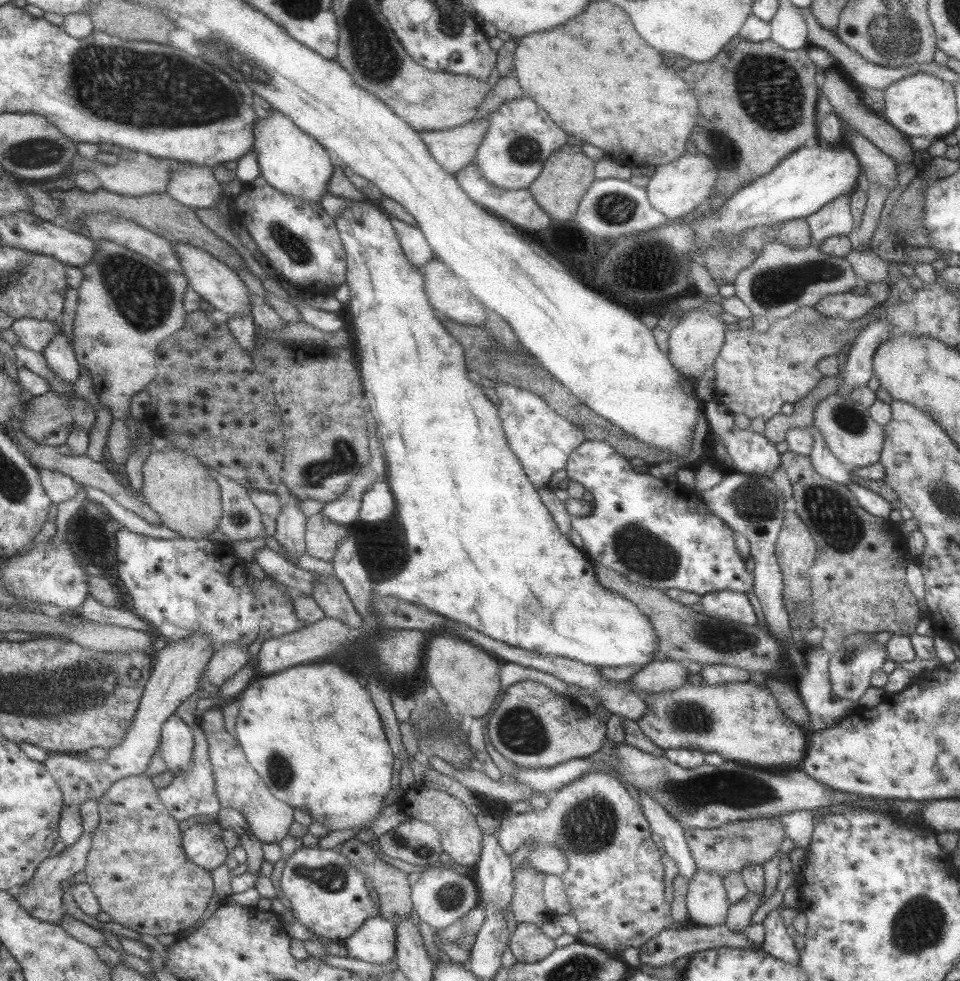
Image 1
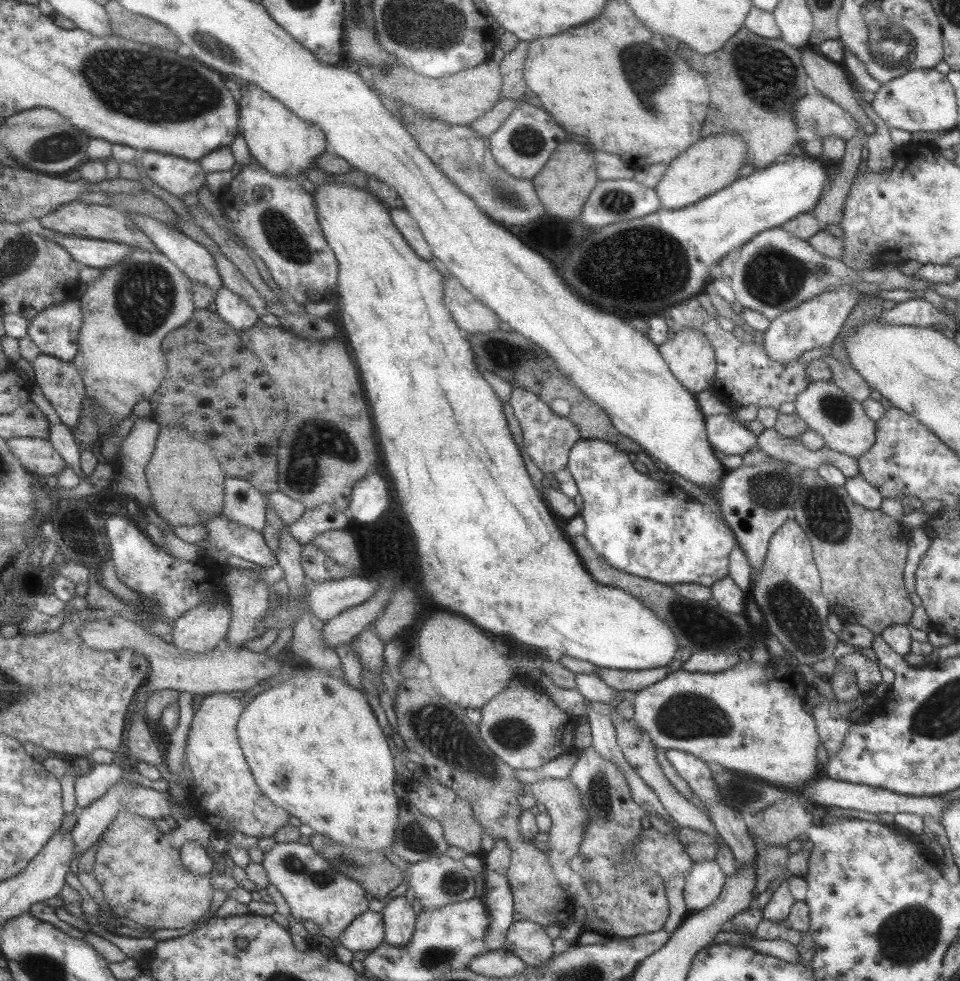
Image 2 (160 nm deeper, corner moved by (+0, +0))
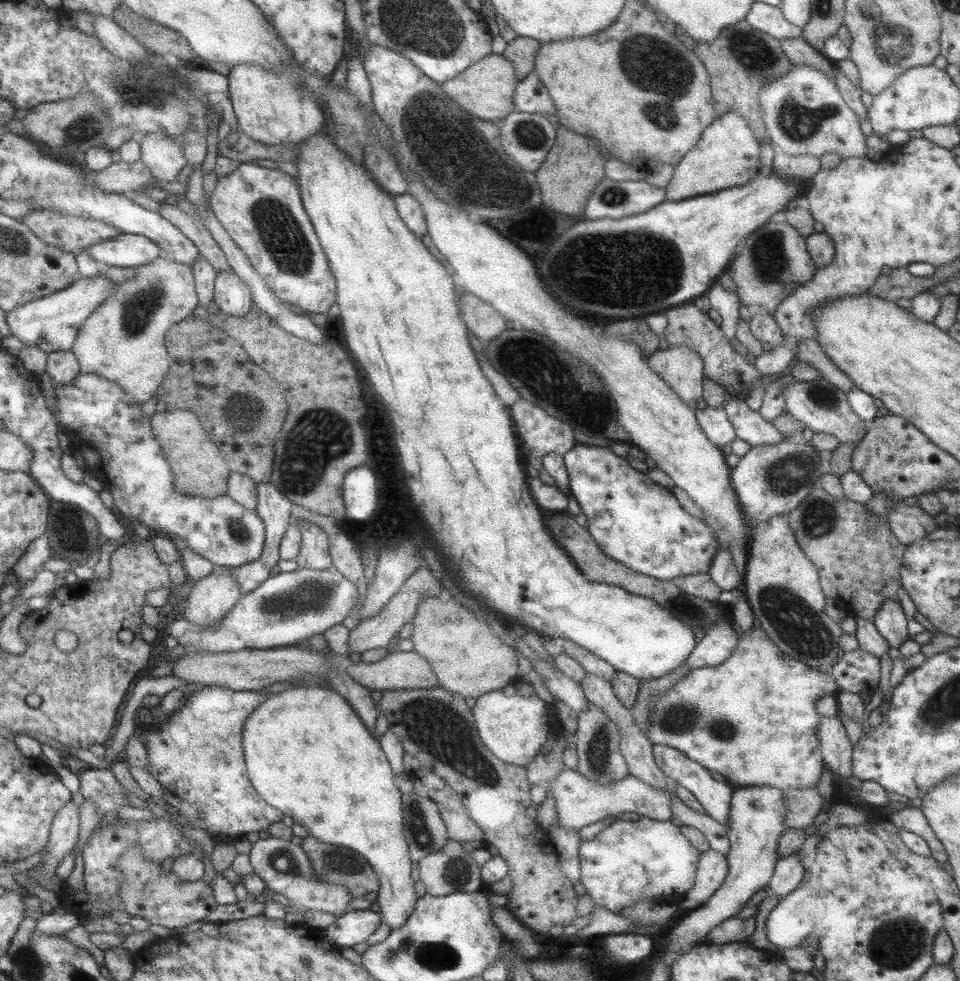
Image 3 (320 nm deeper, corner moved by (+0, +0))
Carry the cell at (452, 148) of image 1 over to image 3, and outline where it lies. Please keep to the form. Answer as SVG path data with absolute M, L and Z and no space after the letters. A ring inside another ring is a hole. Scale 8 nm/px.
M533 69L515 86L511 104L513 104L513 111L539 114L551 125L556 125L557 116L553 102L545 92L543 84L539 82L539 77L535 76Z

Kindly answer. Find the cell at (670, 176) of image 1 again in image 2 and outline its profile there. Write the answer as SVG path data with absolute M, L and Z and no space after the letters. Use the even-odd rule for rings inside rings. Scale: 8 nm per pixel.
M719 134L698 139L693 146L688 146L683 154L676 156L653 190L657 194L661 208L669 210L683 209L726 188L738 178L739 168L744 166L746 146L735 134Z

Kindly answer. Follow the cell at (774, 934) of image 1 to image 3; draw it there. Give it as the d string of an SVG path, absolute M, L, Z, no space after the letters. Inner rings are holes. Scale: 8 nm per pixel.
M798 851L778 858L768 882L769 895L780 899L789 894L801 882L804 870Z

